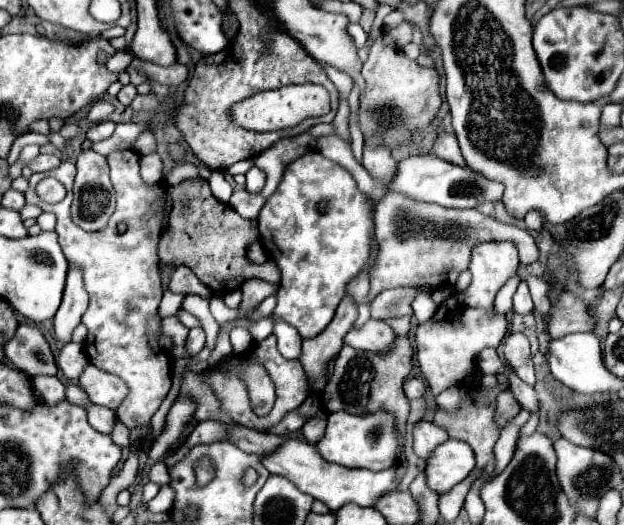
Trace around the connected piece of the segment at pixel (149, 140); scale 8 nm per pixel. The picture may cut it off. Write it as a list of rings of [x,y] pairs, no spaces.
[[[144,131],[132,145],[132,149],[138,153],[138,155],[144,155],[144,153],[152,153],[156,151],[156,139],[150,131]]]

